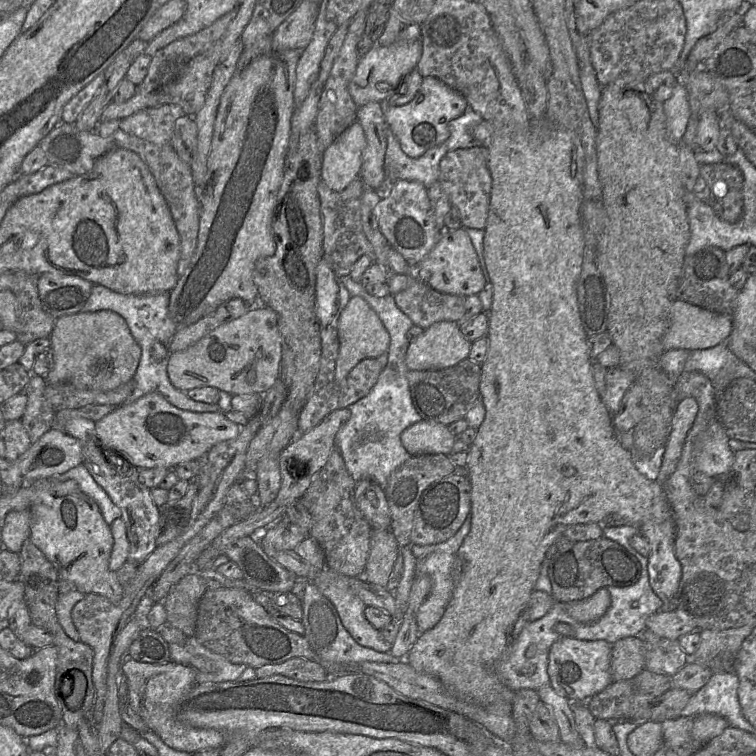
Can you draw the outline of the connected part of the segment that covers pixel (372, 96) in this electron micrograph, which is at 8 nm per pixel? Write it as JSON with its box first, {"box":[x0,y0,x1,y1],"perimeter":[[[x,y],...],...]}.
{"box":[348,41,422,108],"perimeter":[[[397,41],[389,46],[374,45],[358,62],[356,71],[348,84],[349,93],[357,108],[369,102],[387,102],[394,94],[404,90],[404,78],[414,69],[422,54],[421,41]]]}

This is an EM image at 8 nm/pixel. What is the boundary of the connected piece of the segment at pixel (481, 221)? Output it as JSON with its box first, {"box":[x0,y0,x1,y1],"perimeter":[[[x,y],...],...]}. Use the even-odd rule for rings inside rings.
{"box":[439,146,492,230],"perimeter":[[[475,146],[447,152],[440,161],[439,182],[451,206],[458,209],[461,227],[484,230],[488,216],[492,178],[487,165],[488,151]]]}

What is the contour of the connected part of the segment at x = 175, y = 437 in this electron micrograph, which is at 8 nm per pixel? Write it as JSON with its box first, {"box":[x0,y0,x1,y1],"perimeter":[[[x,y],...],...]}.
{"box":[95,392,240,469],"perimeter":[[[158,392],[124,403],[95,422],[96,436],[102,448],[122,456],[137,469],[173,469],[183,462],[201,460],[215,444],[236,438],[240,429],[223,413],[184,411],[173,406]]]}

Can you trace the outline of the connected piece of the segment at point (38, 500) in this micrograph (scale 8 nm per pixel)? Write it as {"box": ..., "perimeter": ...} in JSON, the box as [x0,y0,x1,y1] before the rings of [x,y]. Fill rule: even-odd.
{"box":[27,478,123,604],"perimeter":[[[57,478],[37,479],[27,486],[35,491],[35,499],[29,507],[31,513],[30,540],[45,557],[54,564],[60,580],[71,582],[83,594],[95,593],[104,596],[111,603],[118,604],[123,596],[123,586],[115,571],[109,569],[113,548],[110,526],[104,520],[98,505],[84,494],[75,480],[60,481]]]}

